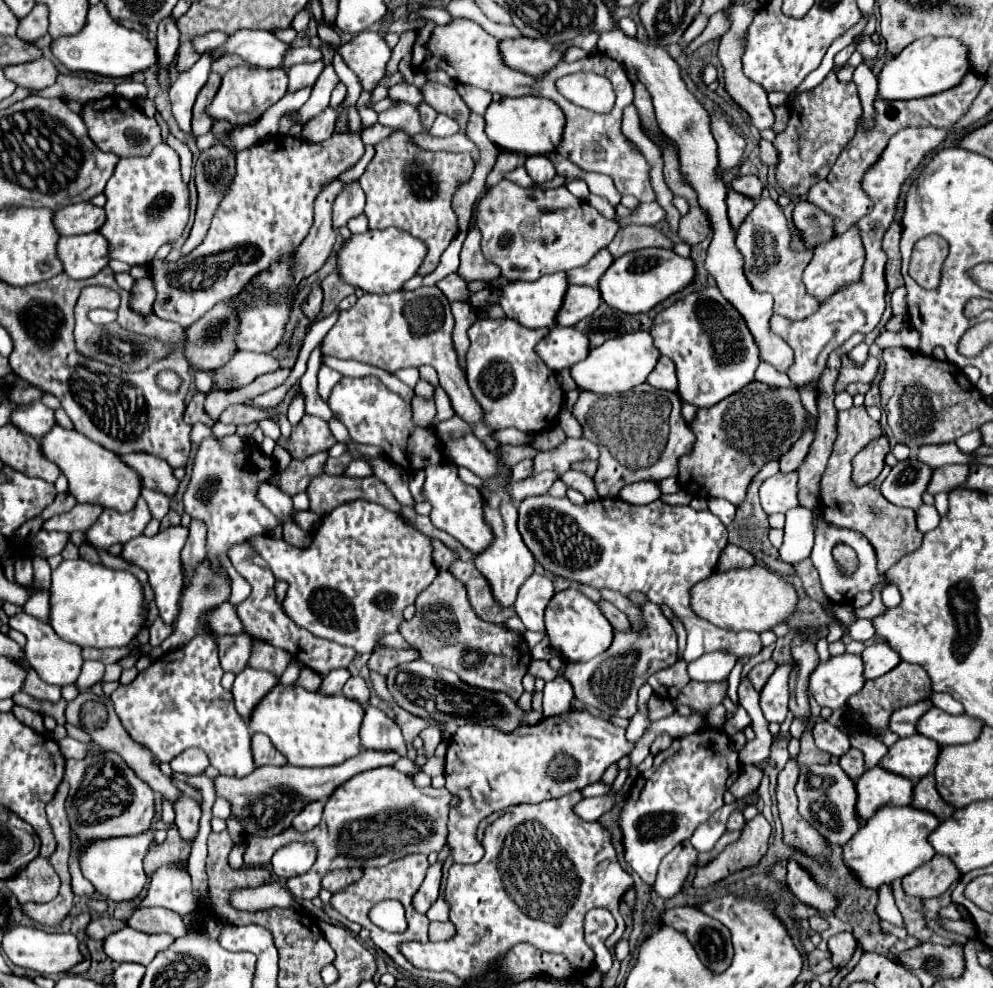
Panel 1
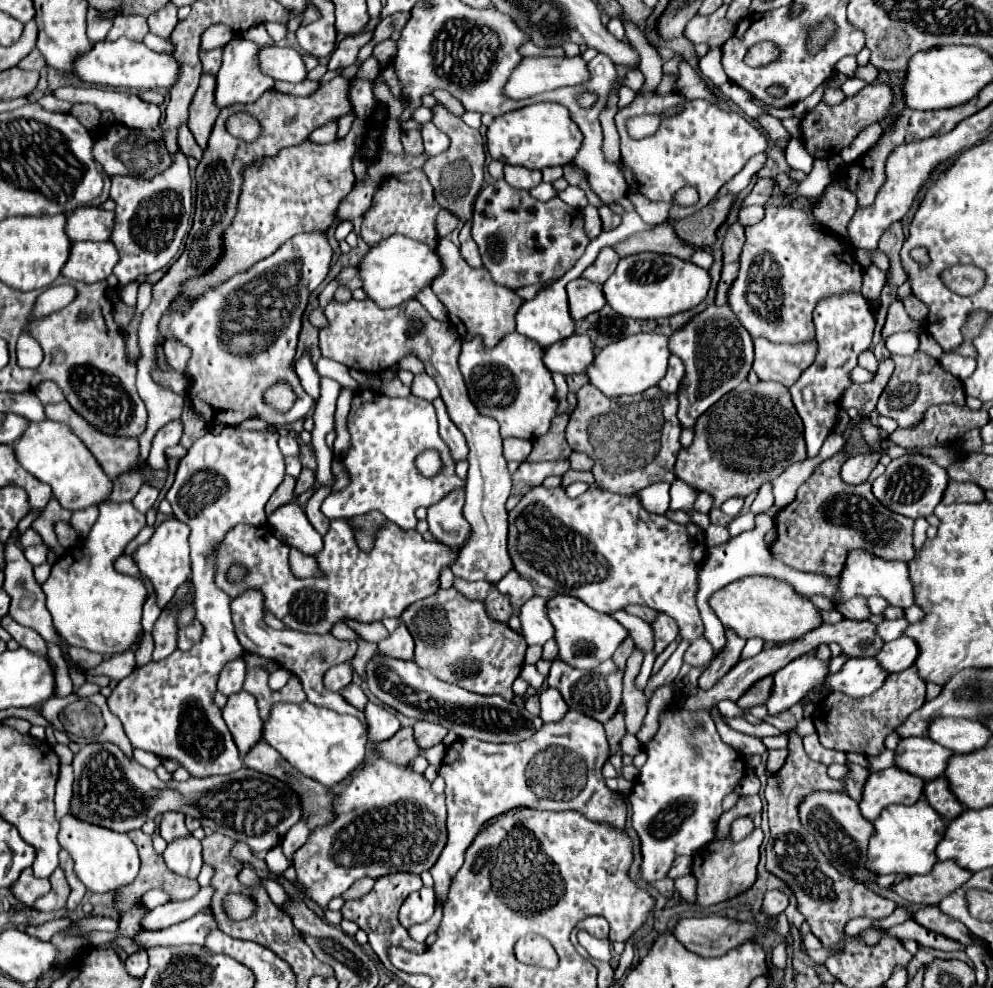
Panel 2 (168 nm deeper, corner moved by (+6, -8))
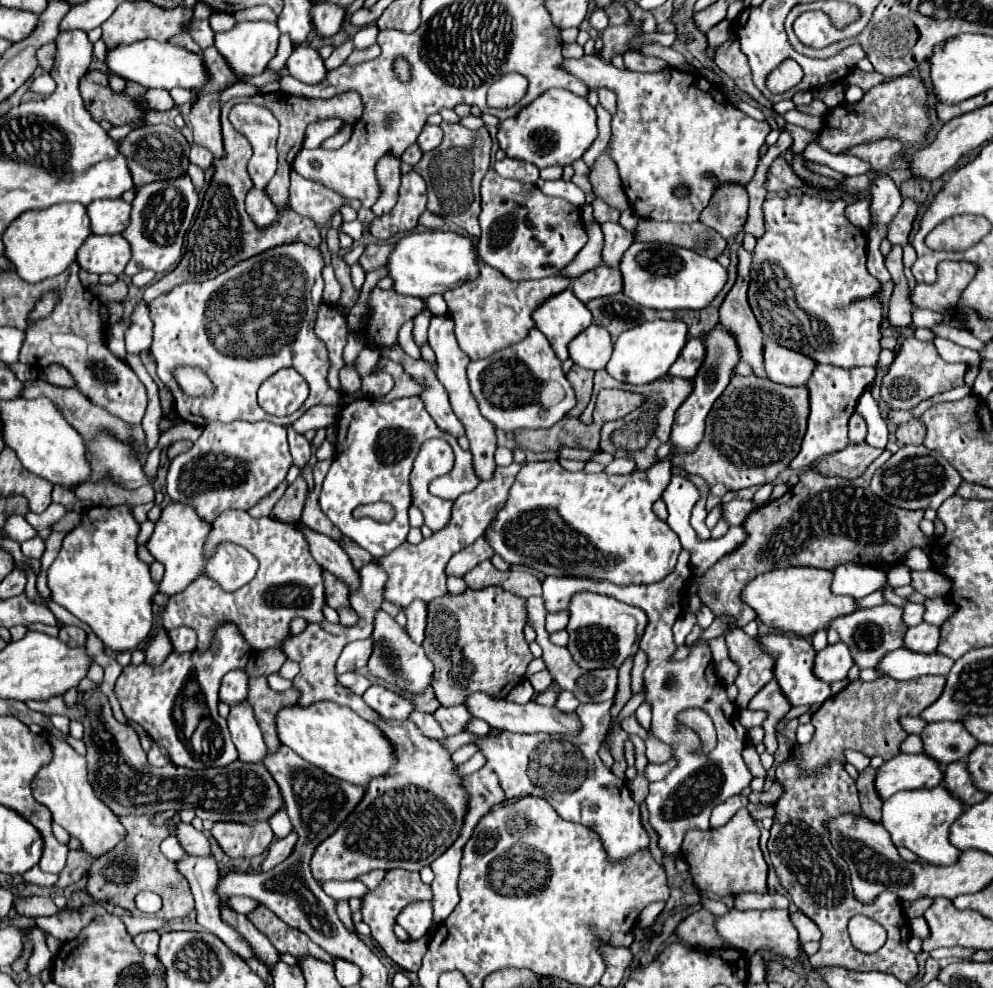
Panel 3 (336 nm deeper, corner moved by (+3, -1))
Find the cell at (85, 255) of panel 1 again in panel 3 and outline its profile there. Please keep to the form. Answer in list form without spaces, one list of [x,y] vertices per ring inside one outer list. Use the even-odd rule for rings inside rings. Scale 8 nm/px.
[[[90,235],[78,249],[78,265],[96,275],[122,275],[130,257],[130,245],[122,235]]]

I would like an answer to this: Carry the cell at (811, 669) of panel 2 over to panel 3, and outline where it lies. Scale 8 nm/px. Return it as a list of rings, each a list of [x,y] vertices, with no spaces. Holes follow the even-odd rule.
[[[840,641],[840,643],[828,645],[820,653],[816,653],[814,673],[818,679],[822,679],[826,683],[834,683],[834,681],[846,679],[852,665],[854,665],[854,659],[852,659],[848,647]]]

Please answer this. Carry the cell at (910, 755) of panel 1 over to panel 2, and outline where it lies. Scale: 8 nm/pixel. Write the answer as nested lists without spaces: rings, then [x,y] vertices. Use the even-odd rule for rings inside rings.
[[[927,736],[919,738],[903,738],[895,750],[895,766],[905,770],[907,774],[919,776],[921,780],[935,780],[943,774],[947,766],[947,758],[953,752],[933,742]]]

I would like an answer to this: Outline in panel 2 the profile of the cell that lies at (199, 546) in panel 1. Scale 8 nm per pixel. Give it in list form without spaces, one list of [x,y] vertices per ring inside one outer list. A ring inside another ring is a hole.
[[[161,612],[153,628],[153,640],[155,640],[153,660],[167,658],[171,652],[177,650],[177,632],[179,628],[177,624],[173,624],[173,616],[169,616],[169,612]]]

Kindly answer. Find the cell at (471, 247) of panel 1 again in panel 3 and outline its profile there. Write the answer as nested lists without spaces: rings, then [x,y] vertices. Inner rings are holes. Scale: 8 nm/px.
[[[442,123],[444,139],[438,149],[432,149],[422,155],[422,159],[414,165],[414,171],[428,185],[428,211],[444,217],[444,213],[454,213],[452,223],[468,231],[468,235],[478,237],[478,213],[480,213],[480,181],[490,167],[490,149],[492,137],[486,127],[478,131],[470,131],[462,125]]]

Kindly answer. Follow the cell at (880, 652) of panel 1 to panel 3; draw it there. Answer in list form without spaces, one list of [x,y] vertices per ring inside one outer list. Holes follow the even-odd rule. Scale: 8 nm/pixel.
[[[920,623],[916,627],[908,627],[904,637],[904,647],[916,653],[934,653],[940,641],[940,627],[930,623]]]

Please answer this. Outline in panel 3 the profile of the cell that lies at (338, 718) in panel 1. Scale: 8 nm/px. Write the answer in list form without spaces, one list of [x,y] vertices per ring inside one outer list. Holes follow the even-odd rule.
[[[320,701],[310,707],[286,707],[278,713],[278,737],[302,759],[320,767],[336,779],[366,787],[372,777],[384,775],[396,765],[396,749],[388,743],[382,729],[356,715],[350,707]]]

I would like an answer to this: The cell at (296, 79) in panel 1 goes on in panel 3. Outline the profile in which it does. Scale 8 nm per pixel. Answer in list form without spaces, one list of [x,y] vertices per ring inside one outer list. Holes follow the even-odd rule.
[[[348,39],[344,45],[340,45],[340,47],[336,47],[334,49],[334,53],[326,59],[326,67],[328,69],[334,69],[334,67],[340,67],[346,59],[348,59],[348,55],[354,51],[354,43]]]

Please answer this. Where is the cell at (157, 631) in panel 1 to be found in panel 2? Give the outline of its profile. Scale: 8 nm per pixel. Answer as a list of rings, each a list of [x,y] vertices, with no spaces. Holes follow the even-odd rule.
[[[151,596],[151,598],[145,602],[145,606],[143,606],[143,618],[145,618],[143,624],[145,624],[145,630],[151,630],[151,628],[153,628],[159,612],[161,612],[161,610],[159,610],[157,604],[155,604],[155,596]]]

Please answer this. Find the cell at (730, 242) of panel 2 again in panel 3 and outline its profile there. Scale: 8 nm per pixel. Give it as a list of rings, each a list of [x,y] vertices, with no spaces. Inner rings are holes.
[[[740,249],[740,263],[738,263],[738,279],[736,279],[736,285],[730,289],[730,293],[726,295],[722,307],[720,307],[720,323],[732,333],[732,337],[736,337],[736,343],[740,347],[740,359],[746,361],[754,375],[756,377],[766,377],[764,373],[764,355],[762,355],[762,349],[764,349],[764,333],[748,305],[748,281],[750,281],[750,263],[752,263],[752,255],[744,249]]]

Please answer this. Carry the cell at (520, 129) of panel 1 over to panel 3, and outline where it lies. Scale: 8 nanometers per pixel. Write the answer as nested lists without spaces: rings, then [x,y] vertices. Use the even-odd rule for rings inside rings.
[[[550,89],[524,107],[518,115],[498,125],[498,143],[508,157],[534,163],[538,169],[550,165],[572,165],[578,161],[598,137],[596,111],[584,97],[564,89]]]

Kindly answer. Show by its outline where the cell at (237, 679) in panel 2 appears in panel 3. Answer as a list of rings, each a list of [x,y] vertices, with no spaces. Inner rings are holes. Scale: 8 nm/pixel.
[[[230,671],[220,685],[220,701],[234,707],[248,697],[248,673],[246,671]]]

